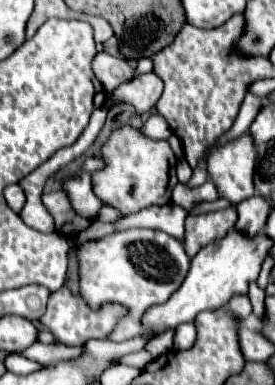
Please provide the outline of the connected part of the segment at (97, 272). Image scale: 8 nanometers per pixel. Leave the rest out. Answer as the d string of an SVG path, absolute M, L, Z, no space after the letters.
M155 229L115 231L97 241L77 243L75 253L79 261L79 293L85 303L93 309L99 309L107 303L117 303L127 309L107 337L115 343L145 335L141 315L151 305L165 303L181 287L189 271L189 257L183 249L183 243Z

